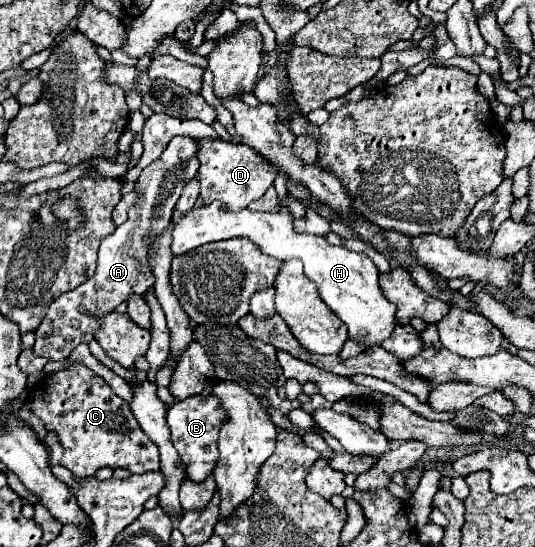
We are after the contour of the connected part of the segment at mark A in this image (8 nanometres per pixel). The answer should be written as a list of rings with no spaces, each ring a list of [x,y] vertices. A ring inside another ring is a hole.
[[[175,136],[163,154],[151,162],[139,176],[139,198],[137,202],[129,208],[129,218],[125,224],[117,226],[117,230],[107,236],[99,248],[99,262],[97,262],[97,274],[87,280],[83,286],[71,290],[71,294],[63,294],[51,302],[41,326],[35,330],[35,346],[33,354],[39,354],[41,358],[47,360],[65,360],[75,346],[79,344],[89,344],[95,338],[95,330],[99,330],[99,318],[103,314],[109,314],[125,302],[125,298],[131,292],[143,294],[153,282],[155,276],[151,274],[147,250],[151,244],[151,238],[155,234],[161,234],[165,226],[171,220],[173,208],[181,196],[183,186],[187,180],[191,180],[197,170],[199,170],[199,158],[197,158],[197,140],[191,136]],[[139,262],[143,262],[143,270]],[[85,310],[85,312],[83,312]]]

